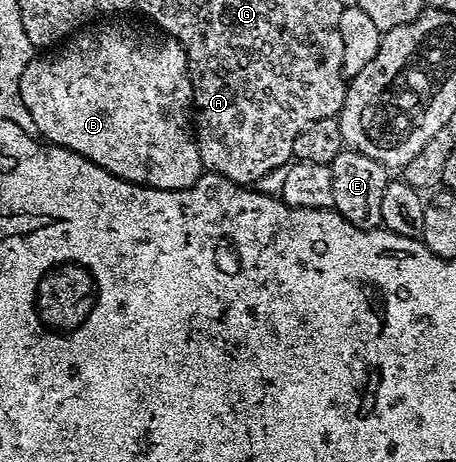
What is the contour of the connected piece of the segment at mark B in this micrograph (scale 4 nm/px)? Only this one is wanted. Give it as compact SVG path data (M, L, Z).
M127 27L115 33L87 32L86 37L78 37L78 41L66 45L62 53L54 53L54 57L45 57L42 61L31 57L20 79L24 107L28 107L28 115L32 115L35 130L49 144L76 151L84 155L84 159L104 167L104 171L137 185L187 189L203 176L204 166L192 132L194 84L190 81L186 52L176 39L157 41L132 30Z

